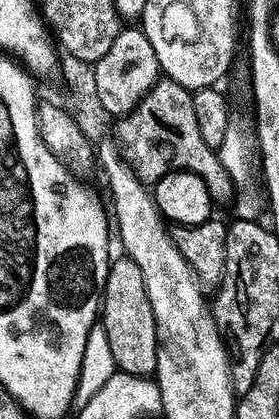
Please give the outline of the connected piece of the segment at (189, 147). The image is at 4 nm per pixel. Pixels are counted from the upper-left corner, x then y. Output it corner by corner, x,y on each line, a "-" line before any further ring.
162,77
151,92
125,118
116,123
115,141
121,161
129,166
146,188
152,188
169,174
194,174
207,184
214,203
225,206
235,195
233,178
225,170
220,157
203,141
199,120
195,117
194,91

